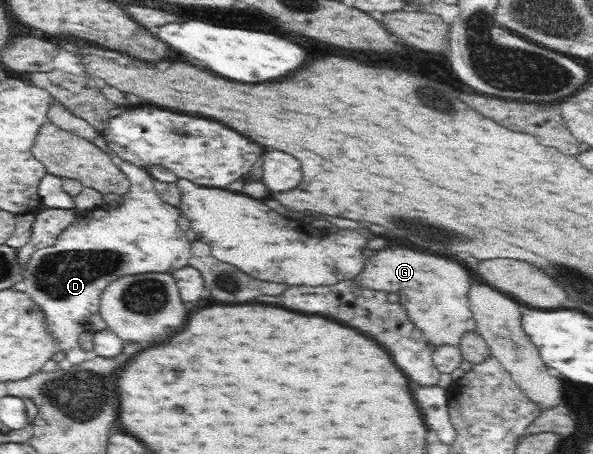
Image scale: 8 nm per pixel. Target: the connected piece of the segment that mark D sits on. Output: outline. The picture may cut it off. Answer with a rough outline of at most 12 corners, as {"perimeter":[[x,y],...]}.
{"perimeter":[[122,159],[122,205],[76,213],[22,272],[66,352],[102,290],[189,265],[181,212]]}

